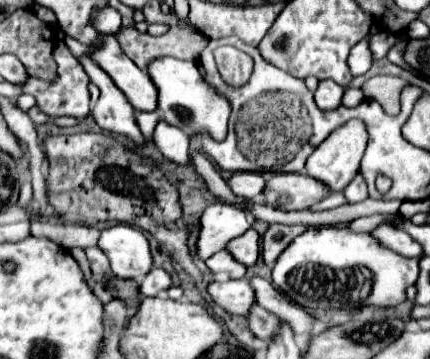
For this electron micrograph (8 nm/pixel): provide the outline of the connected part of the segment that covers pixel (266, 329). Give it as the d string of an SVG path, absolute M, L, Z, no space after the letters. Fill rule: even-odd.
M253 304L251 310L247 312L247 322L249 322L249 330L261 338L261 340L271 340L273 330L279 326L279 318L267 310L263 310L259 304Z

